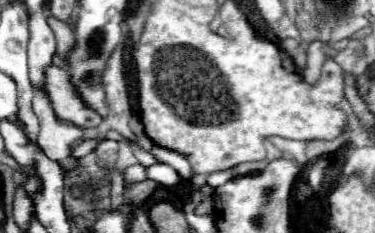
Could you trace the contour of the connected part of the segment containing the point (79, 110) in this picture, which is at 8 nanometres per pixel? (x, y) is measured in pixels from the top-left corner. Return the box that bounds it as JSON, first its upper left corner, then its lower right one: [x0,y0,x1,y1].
[43,65,101,127]

